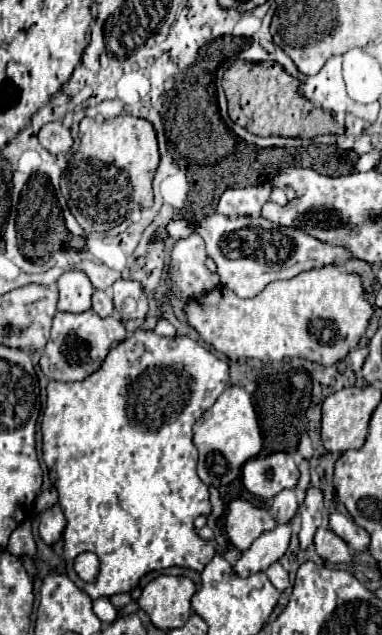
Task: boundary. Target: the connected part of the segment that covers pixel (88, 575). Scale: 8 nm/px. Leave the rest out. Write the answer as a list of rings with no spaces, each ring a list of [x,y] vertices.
[[[81,553],[74,562],[74,570],[80,579],[87,582],[95,581],[99,572],[99,559],[95,553]]]

